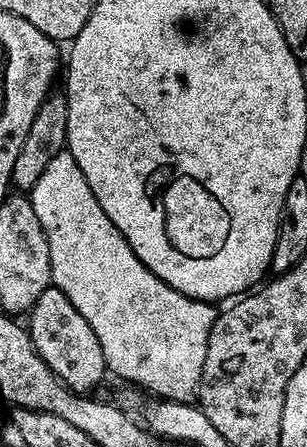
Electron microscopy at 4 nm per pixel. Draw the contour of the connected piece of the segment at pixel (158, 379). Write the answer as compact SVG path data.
M69 150L55 153L55 157L49 162L47 169L43 169L43 173L40 174L39 181L35 181L31 198L35 217L39 217L39 225L43 225L43 233L47 237L47 249L51 253L52 286L60 289L67 297L67 301L71 301L71 305L75 305L75 309L79 309L79 313L83 313L83 321L87 321L87 325L91 325L91 329L95 329L95 337L99 337L99 345L103 349L106 368L112 374L114 371L119 378L125 379L121 381L126 384L136 384L154 396L170 399L176 403L194 402L197 398L199 377L203 373L203 361L207 361L207 341L213 328L213 322L217 320L218 308L214 304L204 303L202 299L192 299L171 289L171 285L159 281L159 277L155 277L155 273L151 273L151 269L147 269L147 265L143 265L143 261L139 261L139 257L135 257L135 253L131 249L131 245L127 245L123 233L119 233L119 229L115 229L115 225L111 225L111 217L107 217L107 213L103 213L103 205L99 205L99 201L95 201L95 193L91 193L91 185L87 185L87 177L83 177L75 157L71 157Z

